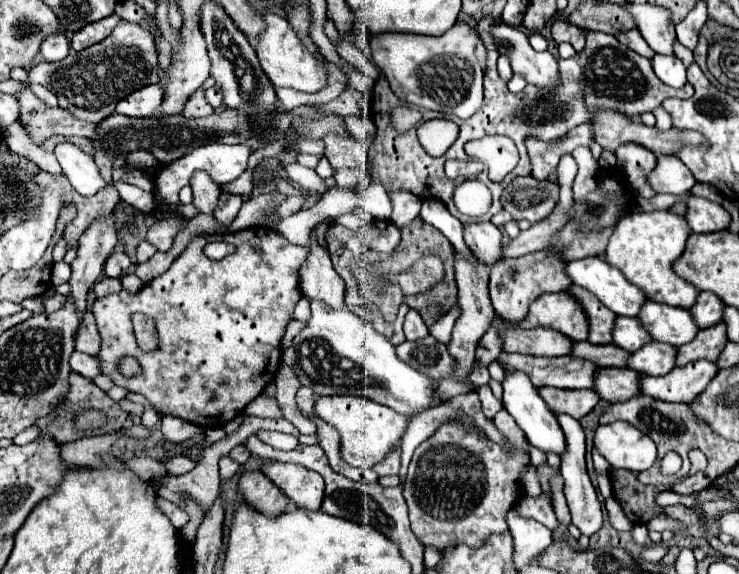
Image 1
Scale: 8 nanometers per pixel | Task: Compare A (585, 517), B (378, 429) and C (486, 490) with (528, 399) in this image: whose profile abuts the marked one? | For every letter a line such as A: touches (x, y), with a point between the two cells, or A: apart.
A: touches (564, 435)
B: apart
C: touches (518, 426)

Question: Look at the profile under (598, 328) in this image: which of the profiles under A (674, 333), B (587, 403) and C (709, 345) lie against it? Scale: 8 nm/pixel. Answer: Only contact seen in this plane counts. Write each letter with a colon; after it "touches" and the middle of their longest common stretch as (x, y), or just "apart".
A: apart
B: apart
C: apart

